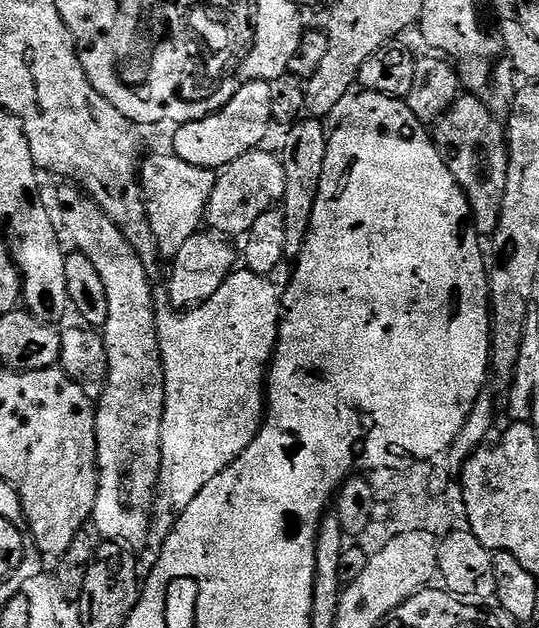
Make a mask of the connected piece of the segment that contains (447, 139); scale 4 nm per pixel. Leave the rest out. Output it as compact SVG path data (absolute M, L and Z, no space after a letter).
M475 97L471 101L471 109L475 112L475 117L471 117L467 121L467 125L459 125L458 108L452 107L441 120L438 122L439 137L437 133L437 141L440 146L451 148L451 153L447 157L447 165L451 168L451 173L455 176L459 186L463 188L463 192L467 194L467 199L471 203L474 220L481 221L485 225L500 224L503 216L505 198L509 192L507 180L512 180L513 169L509 164L509 140L505 132L505 125L502 120L482 101L481 98Z

